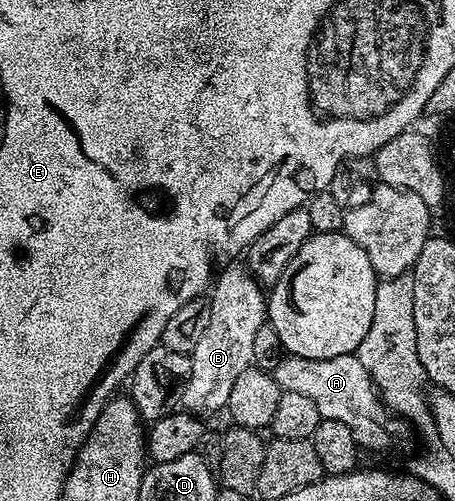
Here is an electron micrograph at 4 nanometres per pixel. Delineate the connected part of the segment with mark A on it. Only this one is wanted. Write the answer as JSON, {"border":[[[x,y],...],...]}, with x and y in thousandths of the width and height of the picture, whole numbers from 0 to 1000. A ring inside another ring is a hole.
{"border":[[[785,707],[721,713],[719,717],[679,717],[629,709],[598,743],[602,758],[620,782],[662,784],[695,806],[695,816],[712,836],[749,840],[774,856],[789,894],[813,900],[857,900],[864,892],[884,892],[905,868],[905,852],[881,828],[866,826],[831,792],[831,780],[813,756],[809,737],[791,729]]]}

